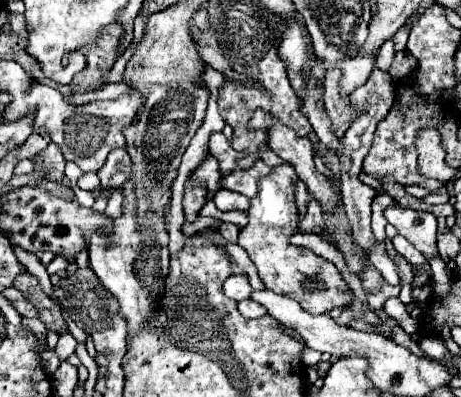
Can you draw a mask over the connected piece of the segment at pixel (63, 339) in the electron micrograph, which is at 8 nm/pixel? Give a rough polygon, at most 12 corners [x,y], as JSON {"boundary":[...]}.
{"boundary":[[62,331],[56,343],[60,361],[66,361],[76,349],[76,339]]}

